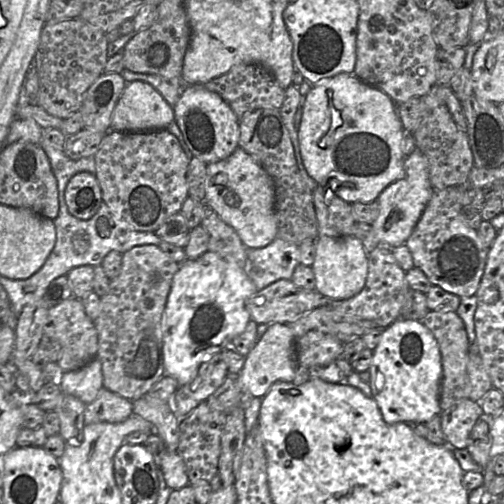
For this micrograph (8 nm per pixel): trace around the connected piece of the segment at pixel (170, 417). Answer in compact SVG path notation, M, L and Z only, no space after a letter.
M148 394L132 403L133 414L155 426L156 434L163 439L167 450L177 451L180 422L169 408L168 403L153 399Z

